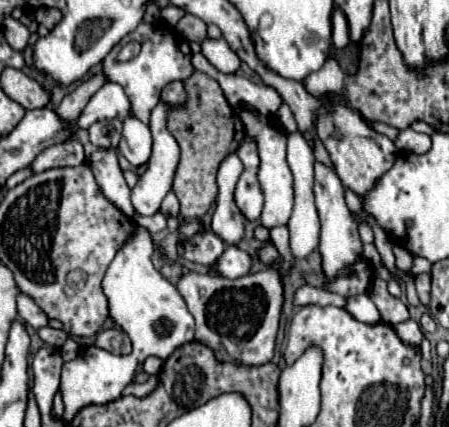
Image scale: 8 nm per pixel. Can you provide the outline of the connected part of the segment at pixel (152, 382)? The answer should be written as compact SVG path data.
M151 376L145 384L137 384L137 382L131 382L125 390L123 390L123 396L127 396L127 394L133 394L133 396L139 396L139 398L143 398L143 396L147 396L147 394L151 394L155 388L157 388L157 384L159 384L159 378L157 376Z

